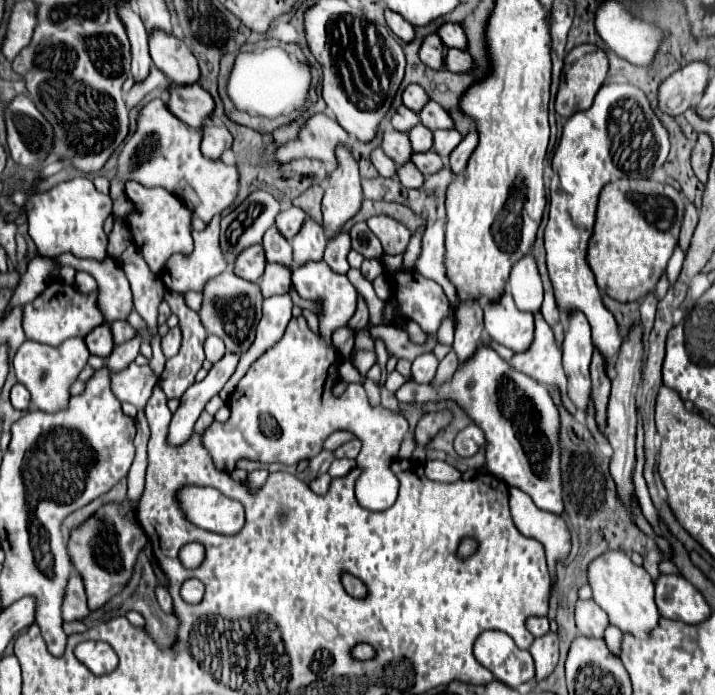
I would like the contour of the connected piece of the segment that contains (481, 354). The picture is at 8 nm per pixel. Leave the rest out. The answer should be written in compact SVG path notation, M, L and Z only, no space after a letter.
M480 345L476 355L466 361L440 389L430 385L406 383L396 393L398 401L442 401L452 399L462 405L472 421L486 433L486 469L508 485L522 487L532 501L552 513L562 513L562 481L558 475L558 411L550 403L544 385L528 375L514 371L500 355Z

